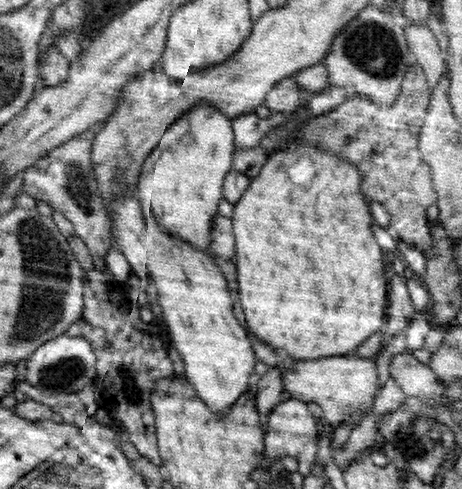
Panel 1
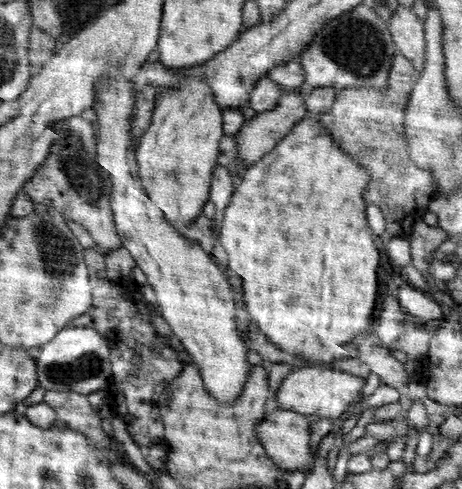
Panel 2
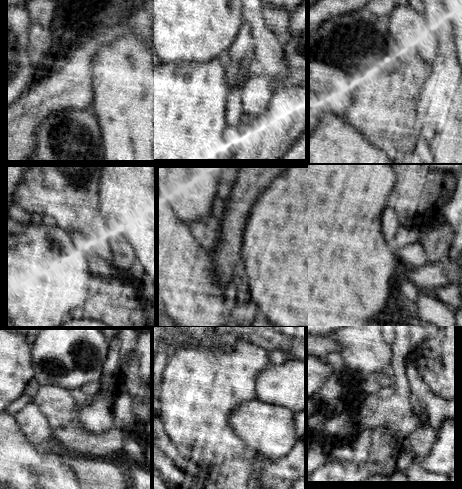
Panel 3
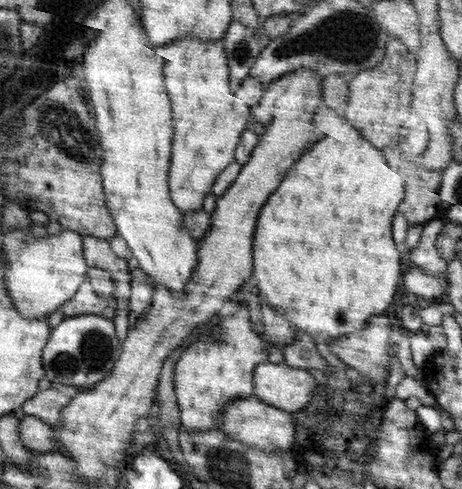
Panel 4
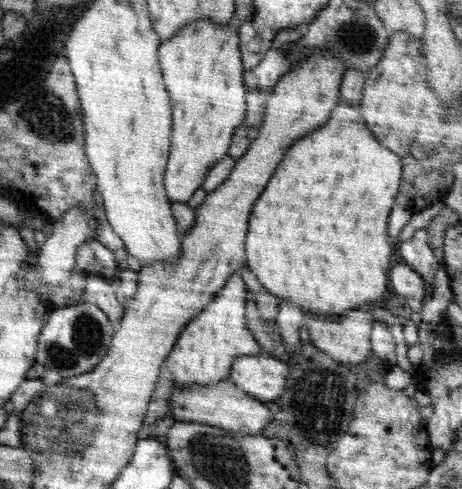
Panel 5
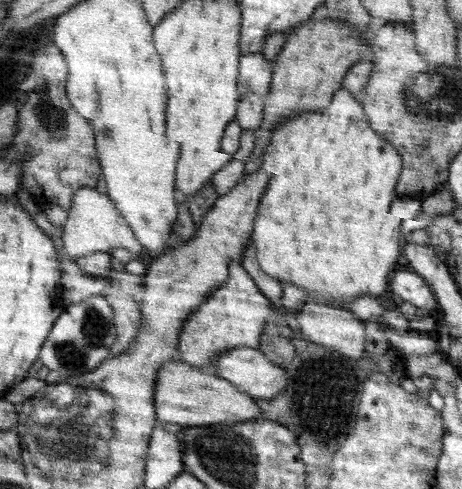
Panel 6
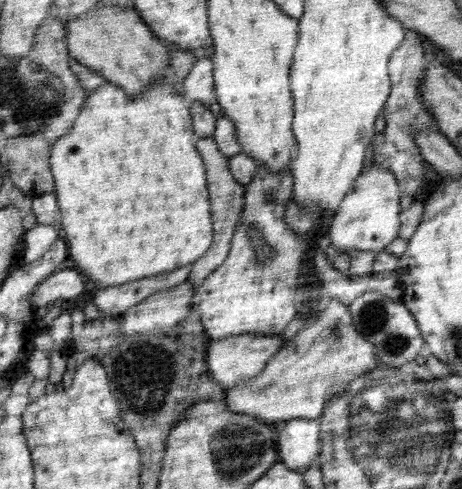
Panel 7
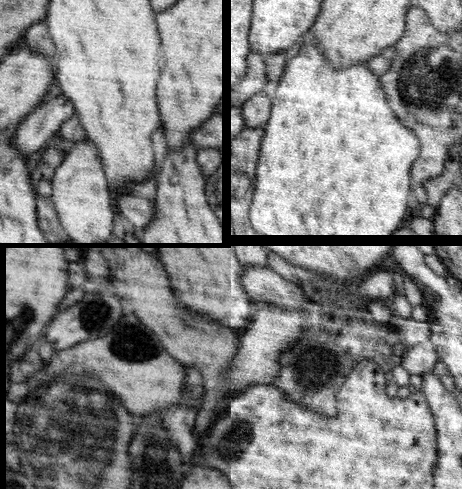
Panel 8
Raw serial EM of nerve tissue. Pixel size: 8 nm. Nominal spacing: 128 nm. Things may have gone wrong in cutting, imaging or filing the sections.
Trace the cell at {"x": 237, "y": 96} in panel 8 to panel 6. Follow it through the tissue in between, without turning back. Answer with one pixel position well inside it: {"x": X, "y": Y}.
{"x": 256, "y": 73}

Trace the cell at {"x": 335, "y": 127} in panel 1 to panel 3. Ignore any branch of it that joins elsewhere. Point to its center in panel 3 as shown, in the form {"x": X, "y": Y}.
{"x": 385, "y": 111}

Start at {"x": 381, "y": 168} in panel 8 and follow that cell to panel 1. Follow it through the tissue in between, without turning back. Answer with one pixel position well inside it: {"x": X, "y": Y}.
{"x": 310, "y": 277}

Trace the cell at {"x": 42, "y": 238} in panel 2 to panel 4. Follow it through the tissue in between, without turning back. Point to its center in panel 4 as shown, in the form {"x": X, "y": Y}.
{"x": 42, "y": 275}

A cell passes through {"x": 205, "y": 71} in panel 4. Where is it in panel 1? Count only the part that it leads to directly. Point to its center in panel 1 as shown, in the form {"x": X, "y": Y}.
{"x": 184, "y": 171}

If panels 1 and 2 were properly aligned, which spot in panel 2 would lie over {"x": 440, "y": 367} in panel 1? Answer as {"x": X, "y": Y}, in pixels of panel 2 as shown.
{"x": 430, "y": 369}

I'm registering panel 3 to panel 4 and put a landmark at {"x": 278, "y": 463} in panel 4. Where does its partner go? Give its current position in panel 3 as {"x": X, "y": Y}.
{"x": 269, "y": 457}

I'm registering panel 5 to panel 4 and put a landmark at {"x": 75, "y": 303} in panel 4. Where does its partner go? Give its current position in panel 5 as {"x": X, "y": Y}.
{"x": 66, "y": 299}

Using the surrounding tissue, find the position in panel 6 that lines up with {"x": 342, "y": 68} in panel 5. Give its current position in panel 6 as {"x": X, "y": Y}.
{"x": 335, "y": 65}

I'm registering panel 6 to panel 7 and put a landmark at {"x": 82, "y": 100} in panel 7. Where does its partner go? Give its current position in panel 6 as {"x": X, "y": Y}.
{"x": 372, "y": 97}

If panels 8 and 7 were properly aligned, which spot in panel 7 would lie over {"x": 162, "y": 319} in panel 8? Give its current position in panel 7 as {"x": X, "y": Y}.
{"x": 304, "y": 316}

